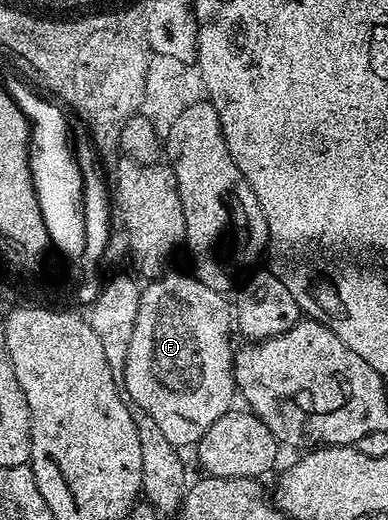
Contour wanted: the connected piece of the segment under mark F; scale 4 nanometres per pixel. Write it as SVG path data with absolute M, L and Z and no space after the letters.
M163 273L158 278L151 278L142 287L140 313L136 313L132 345L128 345L124 391L129 402L140 405L140 409L156 421L156 426L164 432L164 437L168 437L170 444L179 449L185 449L189 443L190 446L196 445L206 430L220 421L220 417L231 411L236 403L235 348L230 347L232 311L227 300L226 303L222 300L222 293L217 287L204 285L193 274Z

